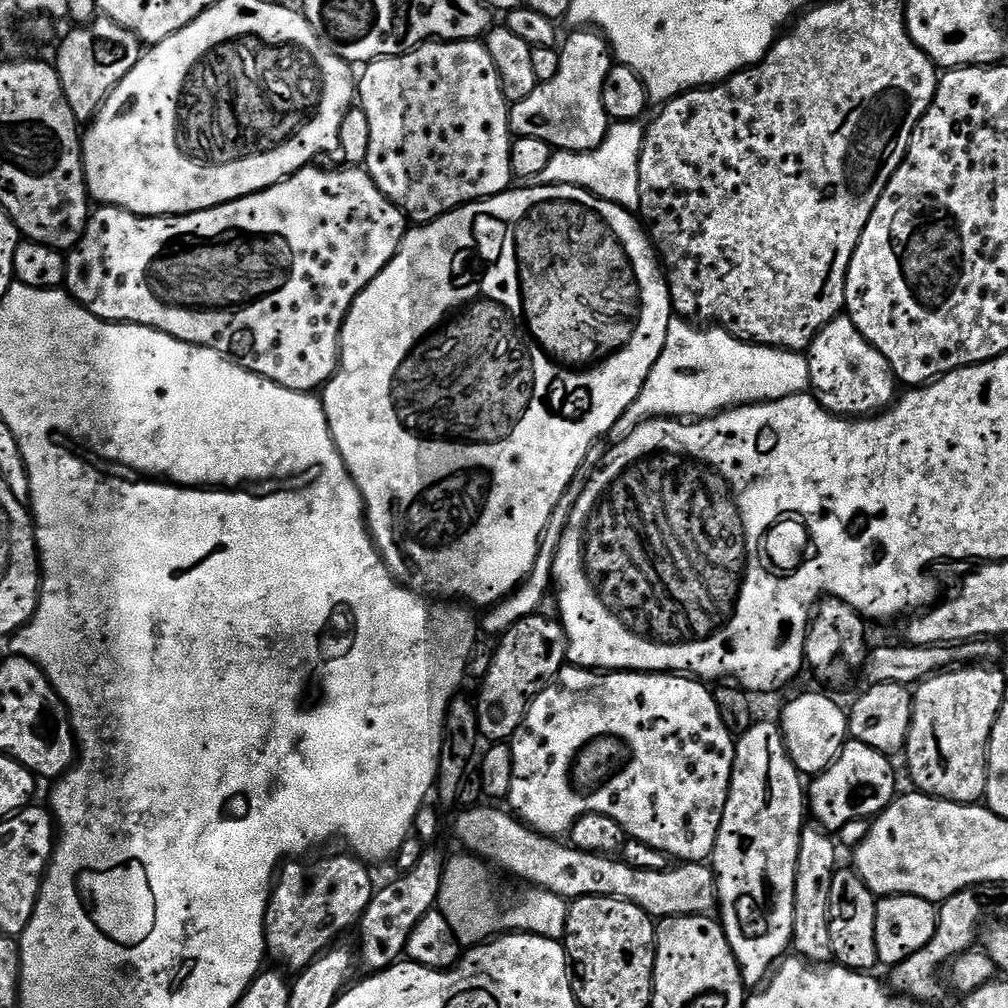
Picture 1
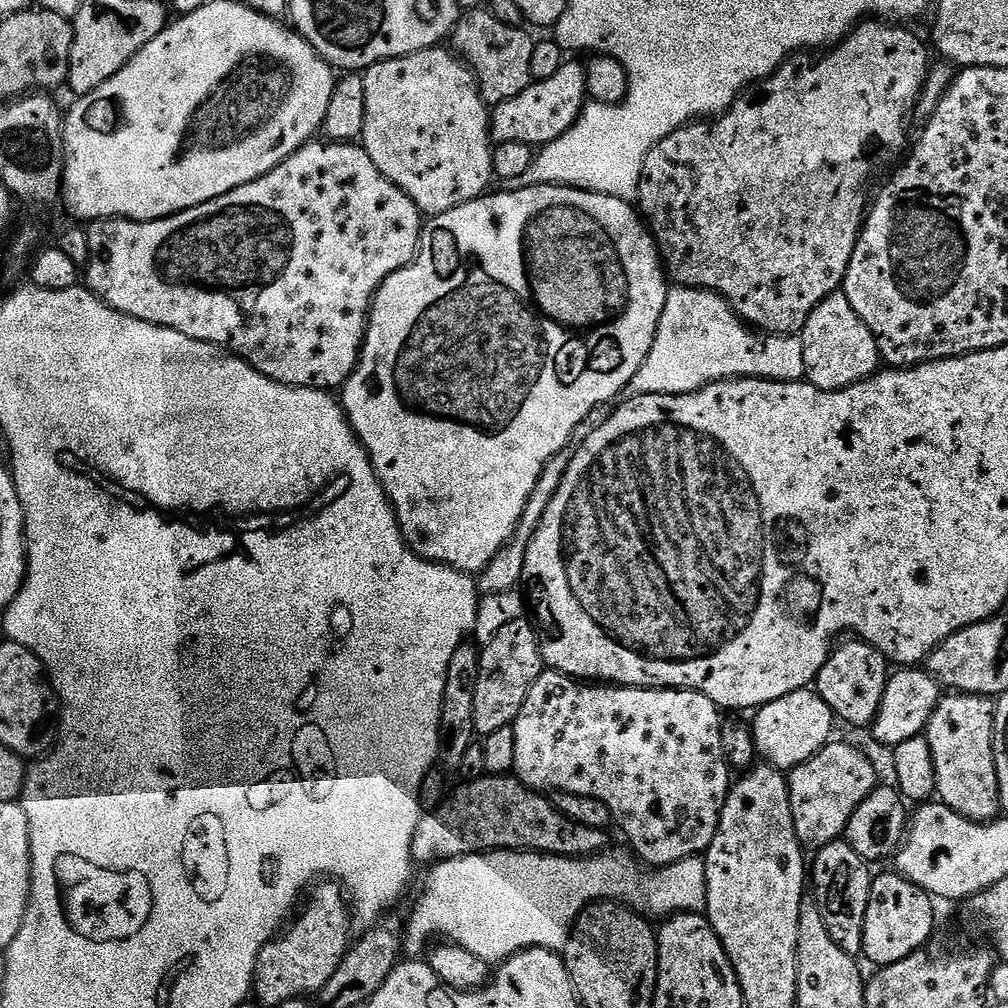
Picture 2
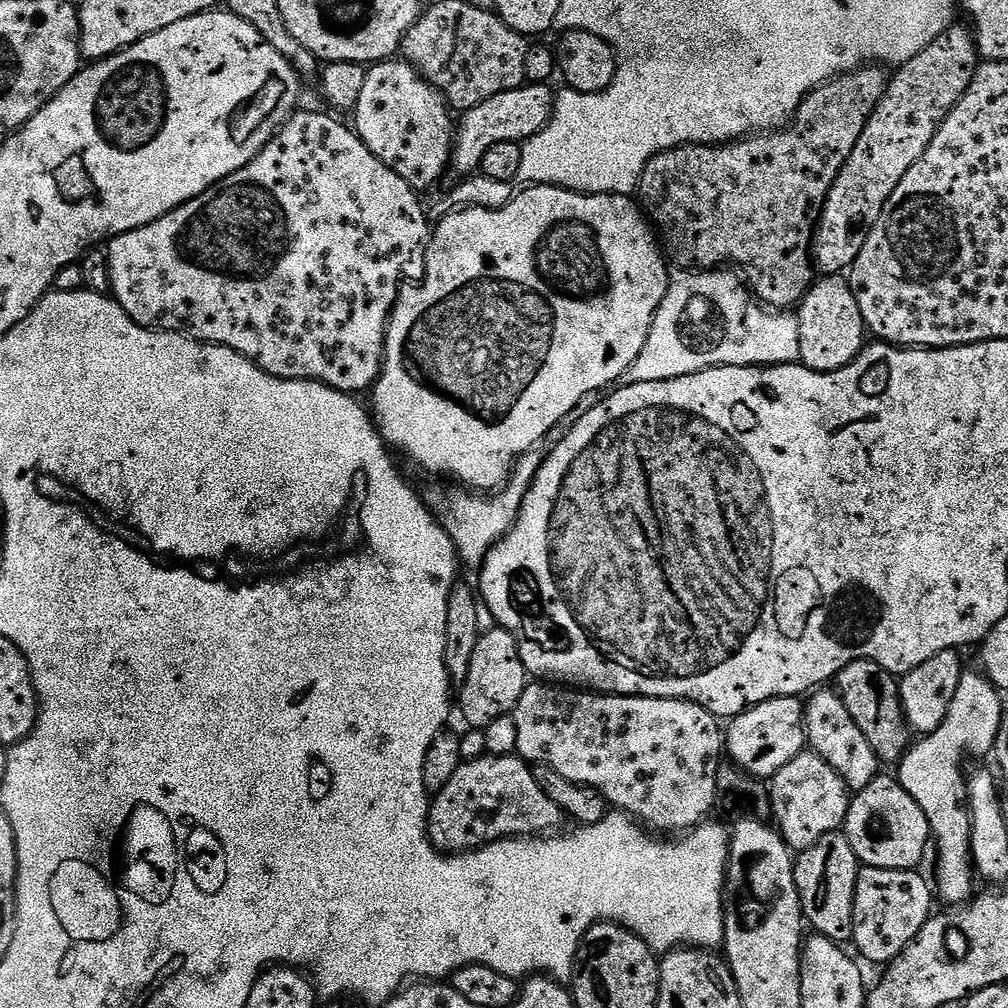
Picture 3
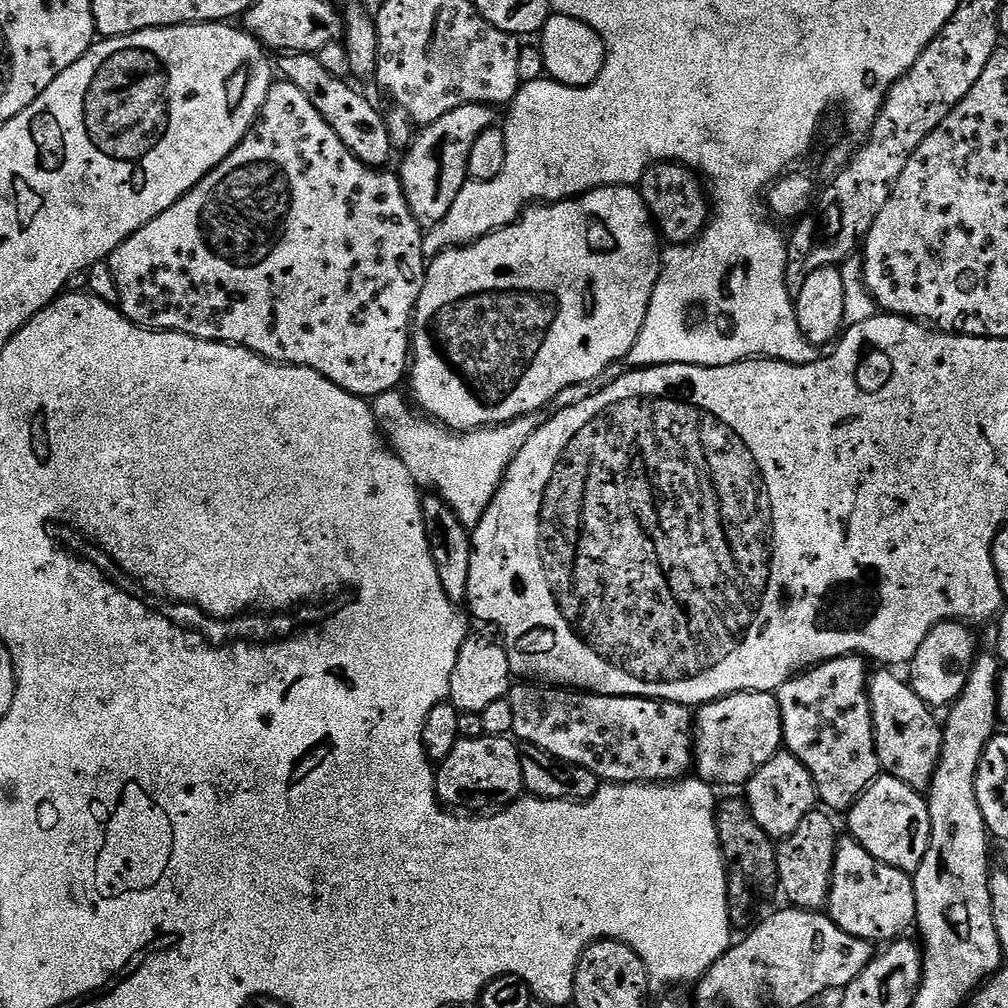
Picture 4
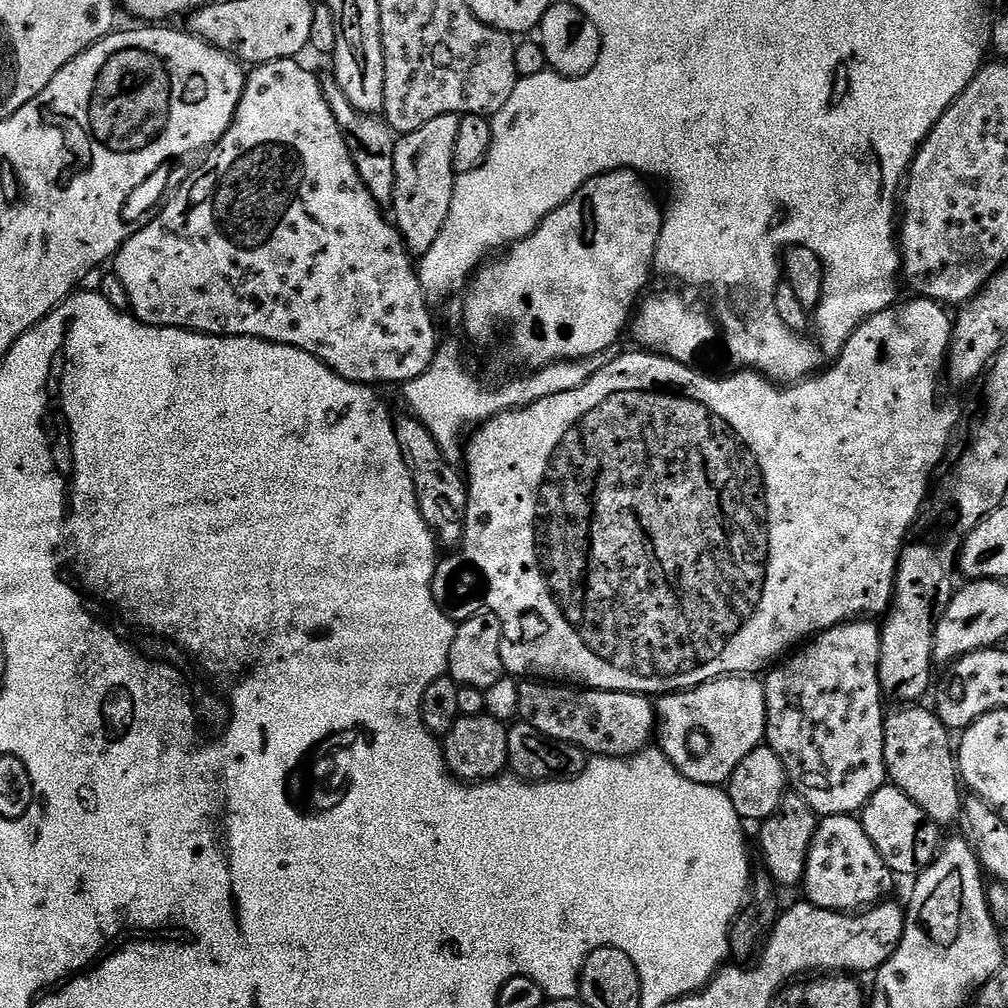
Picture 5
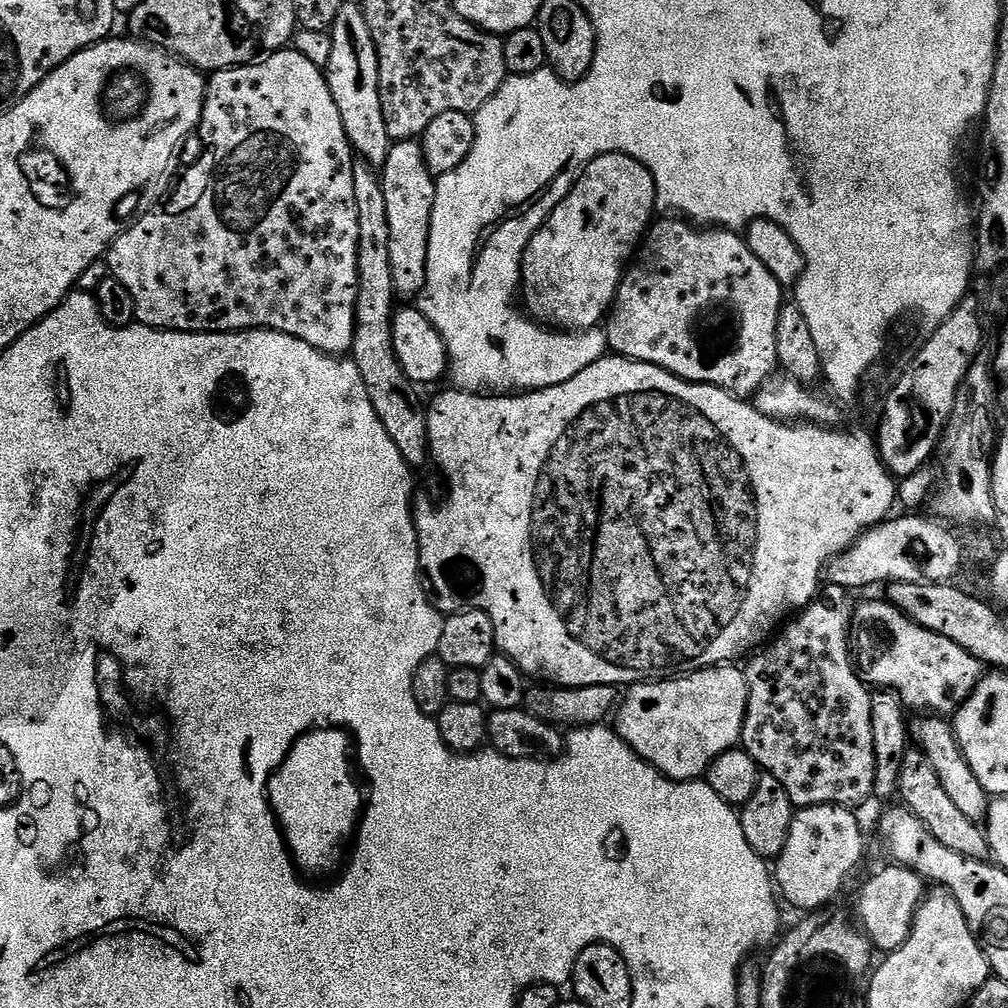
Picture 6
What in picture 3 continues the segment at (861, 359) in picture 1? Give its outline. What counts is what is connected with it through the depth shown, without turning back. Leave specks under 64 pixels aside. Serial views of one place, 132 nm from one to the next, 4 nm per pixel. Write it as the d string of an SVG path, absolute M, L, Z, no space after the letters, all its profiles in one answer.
M843 275L817 279L798 305L795 313L798 334L801 335L799 363L815 372L842 370L863 350L866 329L862 310L858 310L858 298L852 293L851 283Z

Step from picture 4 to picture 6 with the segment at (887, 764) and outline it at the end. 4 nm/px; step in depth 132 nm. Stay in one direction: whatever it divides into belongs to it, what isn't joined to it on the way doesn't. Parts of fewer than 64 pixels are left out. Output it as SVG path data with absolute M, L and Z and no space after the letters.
M910 750L906 754L900 767L898 796L899 799L904 799L901 800L903 807L917 816L925 824L926 829L930 830L947 849L970 859L989 859L990 849L985 829L977 821L966 818L966 814L962 814L962 810L958 810L954 802L950 802L950 794L946 794L934 766L930 766L923 752Z

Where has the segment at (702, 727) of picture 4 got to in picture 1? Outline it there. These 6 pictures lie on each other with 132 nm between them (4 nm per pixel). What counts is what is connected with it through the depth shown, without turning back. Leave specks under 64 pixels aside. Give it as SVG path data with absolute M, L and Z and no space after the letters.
M804 692L801 696L794 697L778 717L778 723L794 766L808 778L815 778L825 772L840 757L840 751L850 736L848 712L820 692Z

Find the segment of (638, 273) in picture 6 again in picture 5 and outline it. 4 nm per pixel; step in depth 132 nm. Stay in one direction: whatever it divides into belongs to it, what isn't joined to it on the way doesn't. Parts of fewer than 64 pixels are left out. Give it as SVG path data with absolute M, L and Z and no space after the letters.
M660 292L657 296L650 296L635 309L634 319L630 324L630 332L636 335L636 340L640 343L637 345L641 349L658 356L667 356L679 364L691 365L692 359L699 352L706 351L708 344L718 340L717 325L712 325L702 313L695 312L682 297L675 296L672 292Z

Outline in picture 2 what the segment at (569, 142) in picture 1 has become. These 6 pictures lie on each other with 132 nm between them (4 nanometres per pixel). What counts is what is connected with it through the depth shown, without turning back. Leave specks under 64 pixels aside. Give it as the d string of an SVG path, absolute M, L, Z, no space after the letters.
M565 62L554 78L535 81L529 88L522 90L518 98L510 98L491 109L492 139L496 144L522 142L533 146L554 142L574 127L588 99L585 65Z

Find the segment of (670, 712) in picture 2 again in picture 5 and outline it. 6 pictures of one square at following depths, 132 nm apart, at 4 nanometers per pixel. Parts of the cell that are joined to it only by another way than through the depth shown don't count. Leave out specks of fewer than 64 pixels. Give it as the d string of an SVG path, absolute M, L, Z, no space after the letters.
M524 682L518 694L519 719L549 740L573 744L592 756L636 756L653 743L656 711L649 697L634 692L577 690L556 682Z

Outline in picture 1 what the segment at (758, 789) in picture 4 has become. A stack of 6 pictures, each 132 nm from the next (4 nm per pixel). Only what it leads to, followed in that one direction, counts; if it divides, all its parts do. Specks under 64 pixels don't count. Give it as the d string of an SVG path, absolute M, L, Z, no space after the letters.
M849 739L840 757L807 785L806 804L811 819L825 832L838 834L852 820L879 816L898 795L896 772L888 760L891 759L885 753Z

